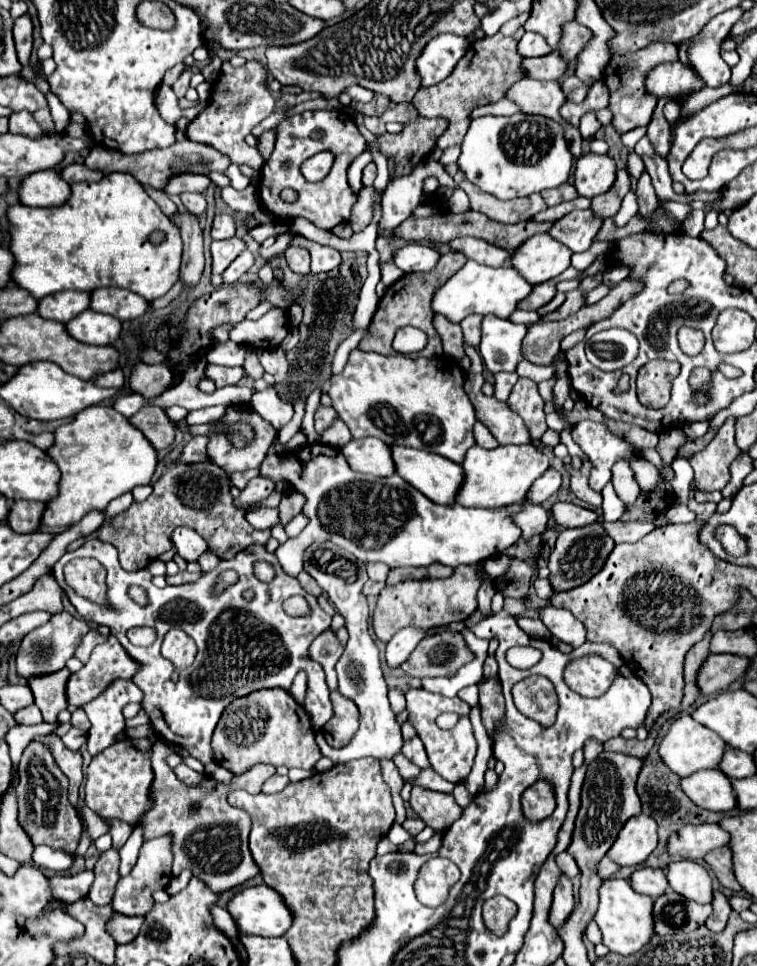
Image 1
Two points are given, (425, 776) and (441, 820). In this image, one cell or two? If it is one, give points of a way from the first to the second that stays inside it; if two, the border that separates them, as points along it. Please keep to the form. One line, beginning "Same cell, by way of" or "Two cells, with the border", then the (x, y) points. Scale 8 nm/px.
Two cells, with the border (413, 786), (421, 786), (422, 788), (428, 790), (435, 790), (436, 792), (452, 793)

